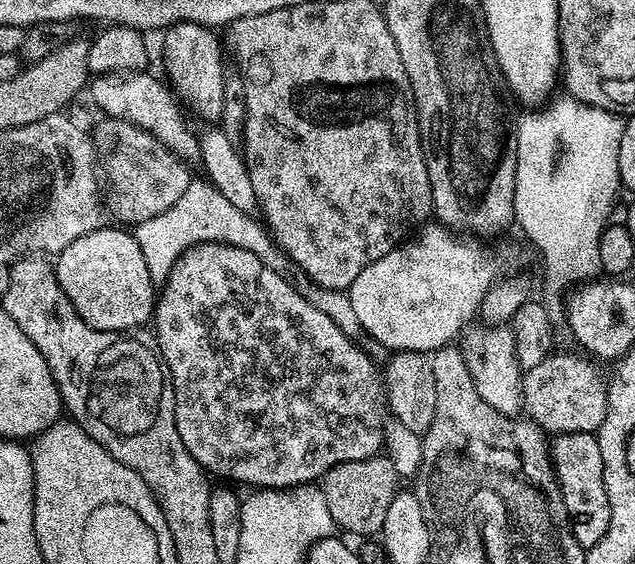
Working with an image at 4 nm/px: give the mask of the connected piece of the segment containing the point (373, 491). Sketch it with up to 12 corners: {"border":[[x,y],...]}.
{"border":[[390,458],[338,464],[322,493],[332,521],[376,536],[402,478]]}

